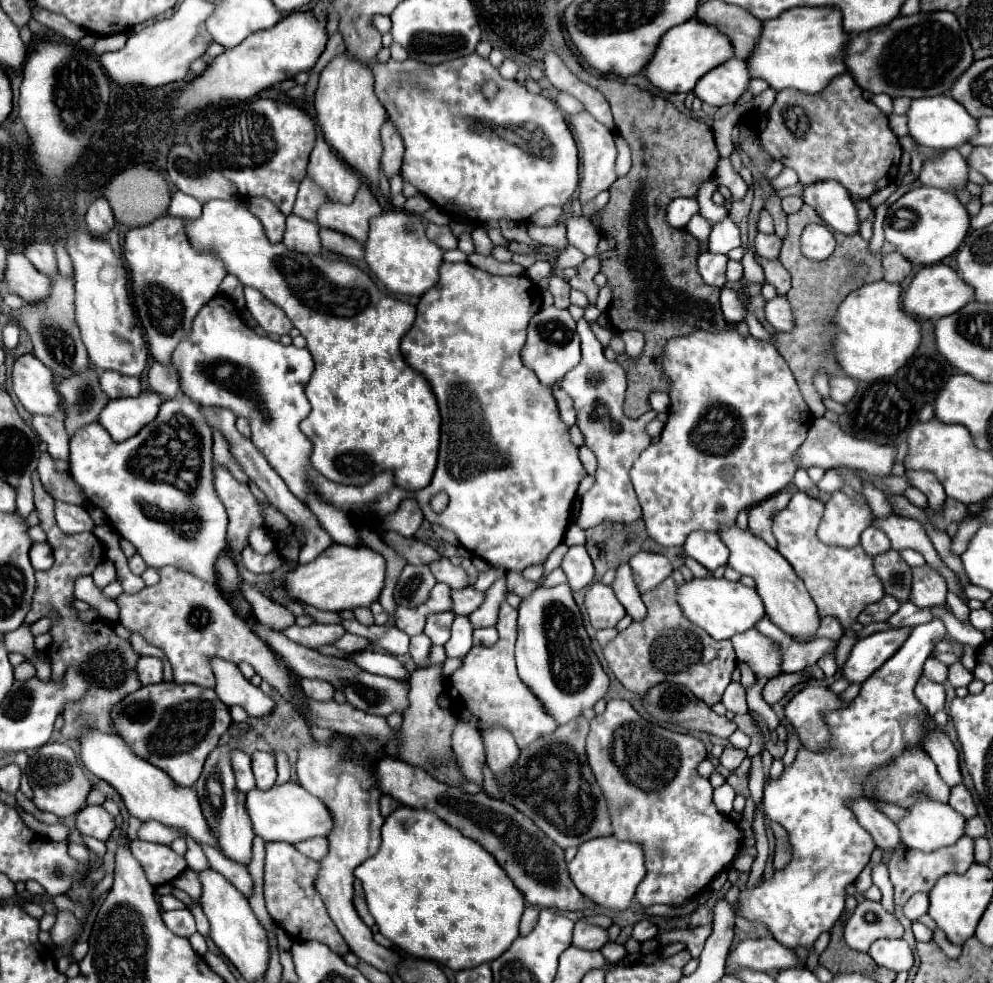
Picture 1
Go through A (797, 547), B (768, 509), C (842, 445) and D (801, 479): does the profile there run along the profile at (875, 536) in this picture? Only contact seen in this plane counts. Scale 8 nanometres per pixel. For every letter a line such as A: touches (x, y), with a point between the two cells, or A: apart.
A: touches (865, 551)
B: apart
C: apart
D: apart

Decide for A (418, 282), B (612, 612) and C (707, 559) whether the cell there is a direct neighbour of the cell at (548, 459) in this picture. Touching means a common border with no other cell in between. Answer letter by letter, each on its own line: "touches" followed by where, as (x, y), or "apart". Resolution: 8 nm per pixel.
A: touches (436, 282)
B: apart
C: apart

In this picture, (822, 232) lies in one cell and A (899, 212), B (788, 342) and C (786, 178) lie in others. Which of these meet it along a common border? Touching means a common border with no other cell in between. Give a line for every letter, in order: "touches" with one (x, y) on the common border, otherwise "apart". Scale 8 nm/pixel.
A: apart
B: touches (810, 258)
C: apart

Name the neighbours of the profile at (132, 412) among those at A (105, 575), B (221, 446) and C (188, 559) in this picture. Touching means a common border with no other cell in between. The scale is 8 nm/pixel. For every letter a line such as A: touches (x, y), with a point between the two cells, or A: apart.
A: apart
B: apart
C: touches (135, 433)

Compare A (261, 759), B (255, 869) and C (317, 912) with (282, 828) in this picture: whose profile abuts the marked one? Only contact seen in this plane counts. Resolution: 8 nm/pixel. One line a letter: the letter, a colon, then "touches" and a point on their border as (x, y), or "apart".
A: touches (264, 790)
B: touches (261, 837)
C: touches (281, 841)

